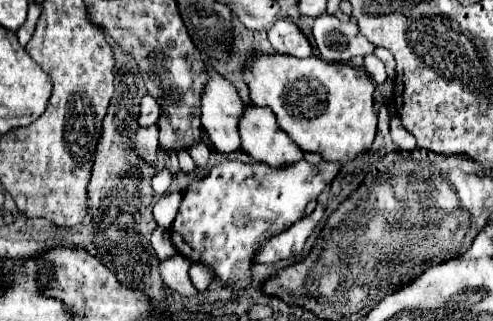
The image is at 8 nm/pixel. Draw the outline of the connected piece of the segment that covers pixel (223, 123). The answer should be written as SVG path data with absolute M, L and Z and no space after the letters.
M207 65L209 81L203 91L203 115L201 123L209 135L215 151L233 153L241 149L239 141L239 117L243 115L243 103L235 87L217 75L211 65Z

